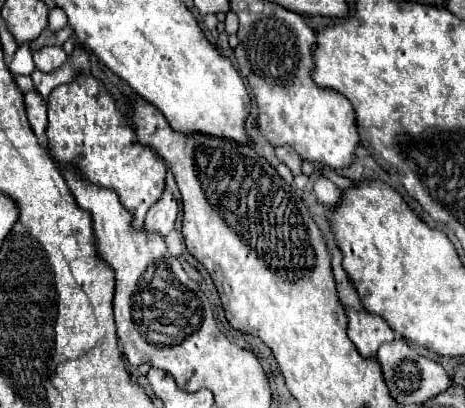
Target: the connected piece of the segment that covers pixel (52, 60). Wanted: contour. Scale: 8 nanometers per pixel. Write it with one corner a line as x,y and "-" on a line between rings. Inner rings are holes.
44,46
34,52
34,64
40,72
54,72
68,60
64,48
60,46

